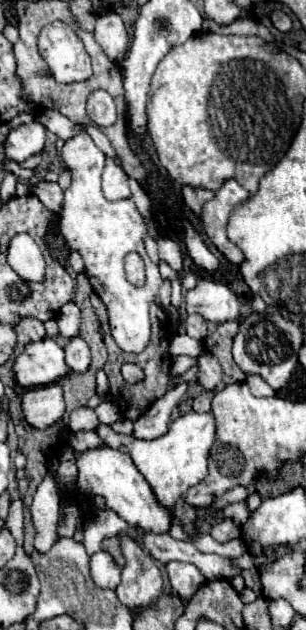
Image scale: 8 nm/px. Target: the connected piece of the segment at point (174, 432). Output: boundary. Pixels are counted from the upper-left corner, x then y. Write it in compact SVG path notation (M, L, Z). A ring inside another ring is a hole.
M189 411L189 413L181 415L179 419L175 419L163 437L157 437L153 441L143 441L133 435L115 433L109 425L99 425L95 429L95 433L111 447L125 445L129 449L129 455L131 455L137 471L151 485L159 505L173 511L175 503L181 499L181 495L191 485L197 485L199 481L203 481L207 477L207 455L215 441L215 419L211 417L211 413Z

